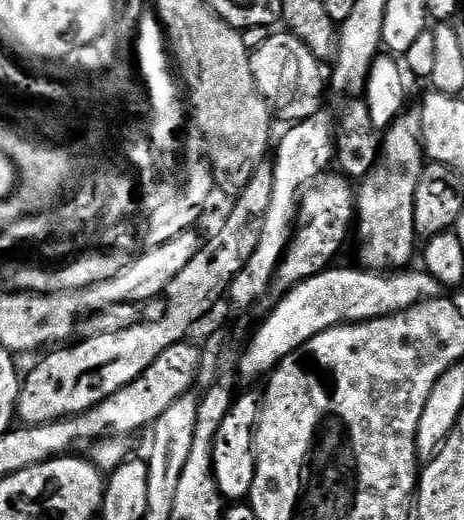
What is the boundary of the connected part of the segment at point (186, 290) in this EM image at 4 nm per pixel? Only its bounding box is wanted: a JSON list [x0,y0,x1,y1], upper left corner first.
[16,162,273,426]

